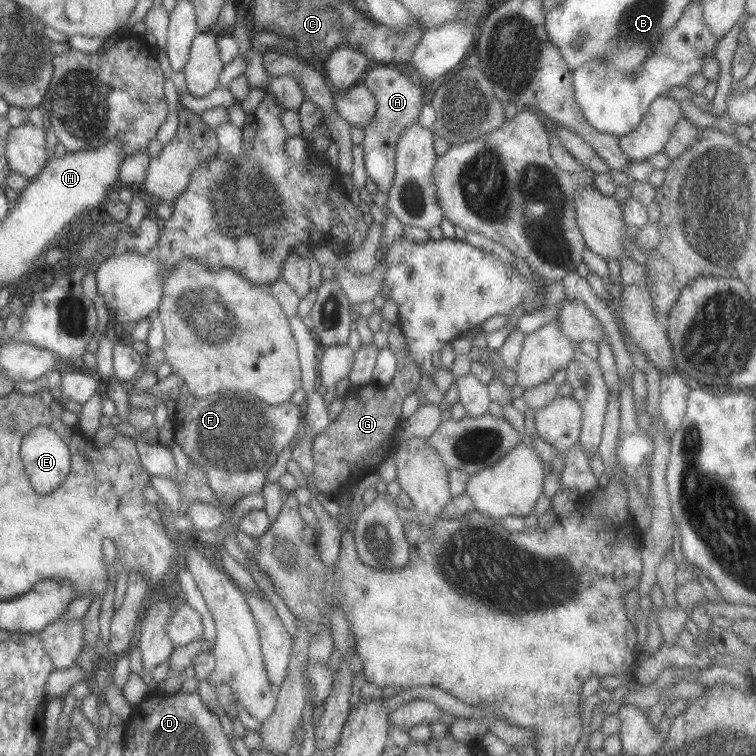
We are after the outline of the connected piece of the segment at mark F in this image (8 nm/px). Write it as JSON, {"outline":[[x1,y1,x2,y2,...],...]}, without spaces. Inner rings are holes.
{"outline":[[180,387,174,406,172,419,172,440,181,448,188,462,203,468,207,486,215,499,225,507,232,507,237,499,248,494,261,493,266,484,265,474,275,463,279,452,289,446,291,440,300,433,301,411,290,400,281,404,268,405,257,397,245,392,209,394,201,398,191,396,187,388]]}

